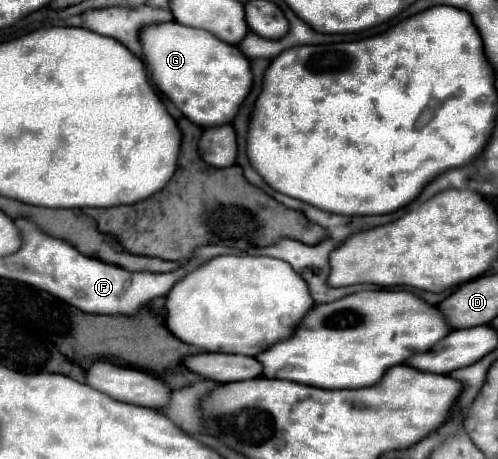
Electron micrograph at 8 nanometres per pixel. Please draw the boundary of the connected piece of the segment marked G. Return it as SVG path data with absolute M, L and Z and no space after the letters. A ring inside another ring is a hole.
M178 22L146 24L138 38L146 74L190 122L208 128L234 120L252 84L250 62L236 46L214 38L214 34L206 30L182 26Z

